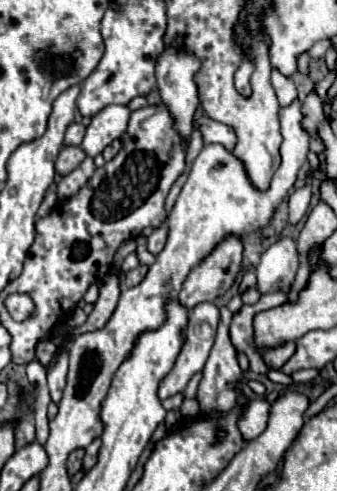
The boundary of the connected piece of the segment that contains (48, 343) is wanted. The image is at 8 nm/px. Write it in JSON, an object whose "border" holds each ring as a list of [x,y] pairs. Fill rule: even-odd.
{"border":[[[40,340],[36,344],[36,358],[42,366],[48,366],[48,362],[54,358],[54,352],[56,352],[56,344],[52,340]]]}

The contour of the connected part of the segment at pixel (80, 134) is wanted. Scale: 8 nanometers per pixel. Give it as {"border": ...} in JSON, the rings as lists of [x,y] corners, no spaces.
{"border":[[[70,124],[66,130],[66,138],[64,138],[64,146],[80,146],[82,138],[84,138],[86,128],[82,124]]]}

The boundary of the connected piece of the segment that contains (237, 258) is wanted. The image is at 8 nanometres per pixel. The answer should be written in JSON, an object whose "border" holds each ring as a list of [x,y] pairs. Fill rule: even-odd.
{"border":[[[226,236],[210,256],[206,256],[186,278],[178,294],[184,308],[194,308],[200,302],[212,302],[222,296],[242,270],[242,242],[236,236]]]}

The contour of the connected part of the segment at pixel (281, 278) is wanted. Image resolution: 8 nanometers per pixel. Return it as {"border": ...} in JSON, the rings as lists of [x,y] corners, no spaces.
{"border":[[[280,238],[272,244],[260,258],[256,266],[256,288],[260,294],[288,290],[294,282],[298,270],[298,252],[296,242],[290,238]]]}

